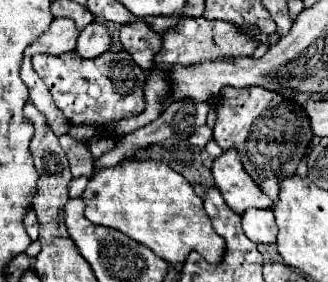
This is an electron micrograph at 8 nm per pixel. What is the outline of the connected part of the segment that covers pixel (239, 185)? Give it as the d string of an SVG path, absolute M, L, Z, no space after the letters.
M230 149L222 153L222 157L214 159L212 175L226 205L238 215L242 215L250 207L256 207L256 209L272 207L272 201L268 199L268 195L264 195L264 191L260 191L260 187L256 187L252 177L244 171L236 151Z

